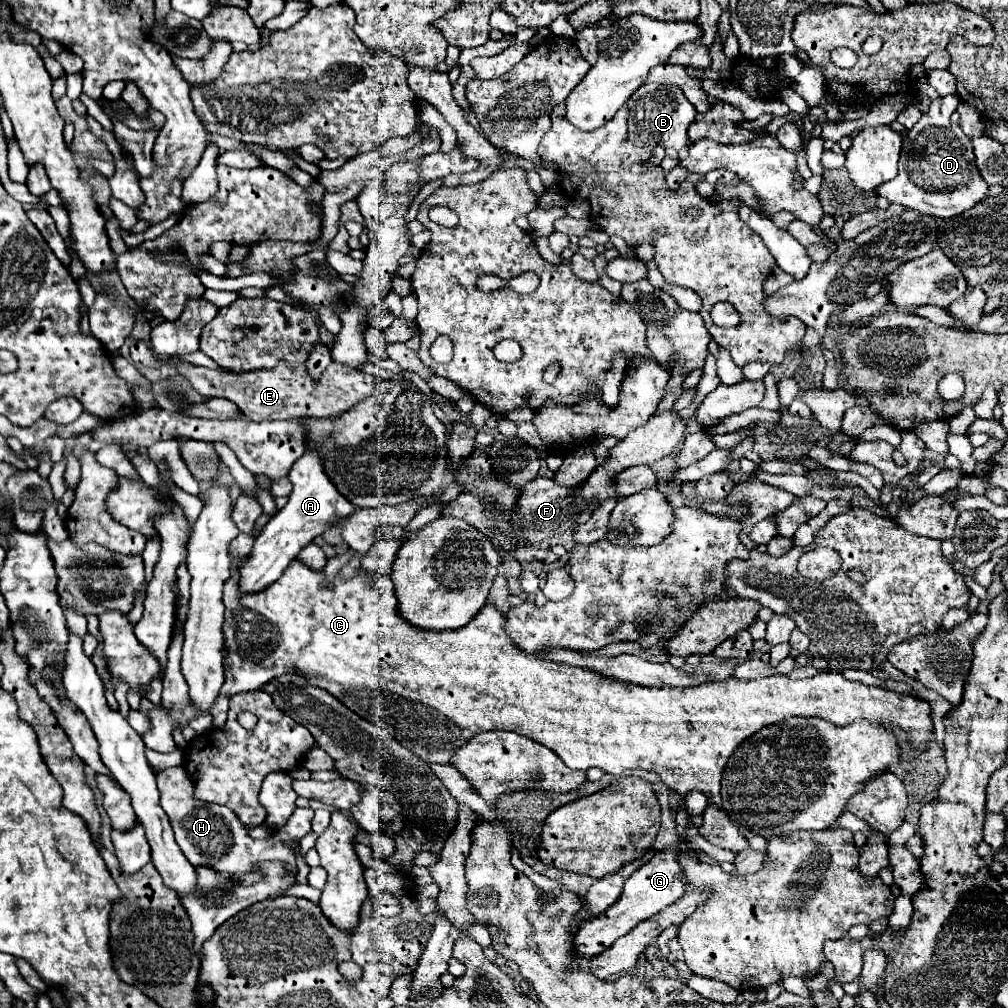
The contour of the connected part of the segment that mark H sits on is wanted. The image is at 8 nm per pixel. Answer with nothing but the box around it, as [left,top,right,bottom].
[158,766,314,885]

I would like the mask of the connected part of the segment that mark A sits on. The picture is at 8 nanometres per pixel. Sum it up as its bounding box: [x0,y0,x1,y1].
[238,447,356,593]

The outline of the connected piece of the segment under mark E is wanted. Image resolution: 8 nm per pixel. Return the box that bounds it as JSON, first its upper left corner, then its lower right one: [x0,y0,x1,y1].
[178,363,376,421]

